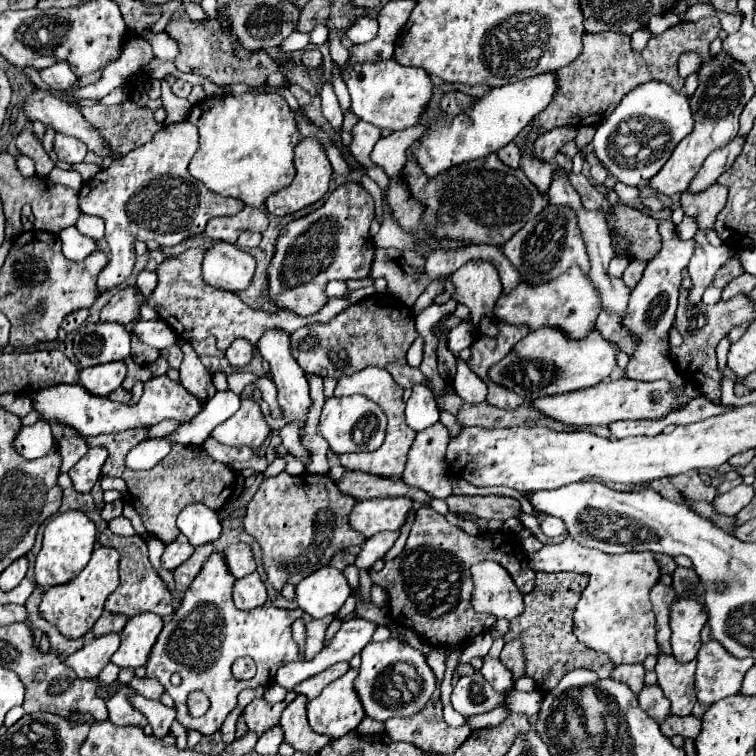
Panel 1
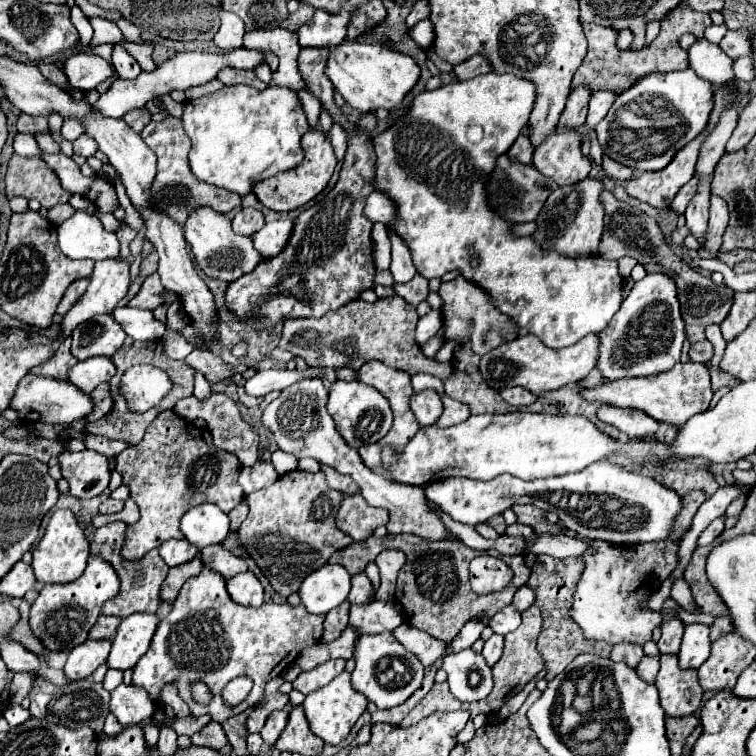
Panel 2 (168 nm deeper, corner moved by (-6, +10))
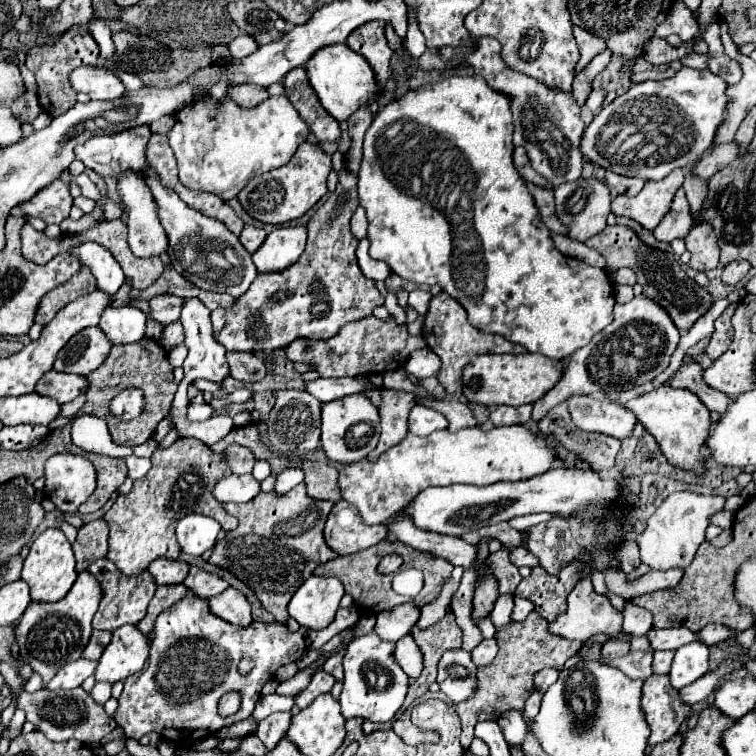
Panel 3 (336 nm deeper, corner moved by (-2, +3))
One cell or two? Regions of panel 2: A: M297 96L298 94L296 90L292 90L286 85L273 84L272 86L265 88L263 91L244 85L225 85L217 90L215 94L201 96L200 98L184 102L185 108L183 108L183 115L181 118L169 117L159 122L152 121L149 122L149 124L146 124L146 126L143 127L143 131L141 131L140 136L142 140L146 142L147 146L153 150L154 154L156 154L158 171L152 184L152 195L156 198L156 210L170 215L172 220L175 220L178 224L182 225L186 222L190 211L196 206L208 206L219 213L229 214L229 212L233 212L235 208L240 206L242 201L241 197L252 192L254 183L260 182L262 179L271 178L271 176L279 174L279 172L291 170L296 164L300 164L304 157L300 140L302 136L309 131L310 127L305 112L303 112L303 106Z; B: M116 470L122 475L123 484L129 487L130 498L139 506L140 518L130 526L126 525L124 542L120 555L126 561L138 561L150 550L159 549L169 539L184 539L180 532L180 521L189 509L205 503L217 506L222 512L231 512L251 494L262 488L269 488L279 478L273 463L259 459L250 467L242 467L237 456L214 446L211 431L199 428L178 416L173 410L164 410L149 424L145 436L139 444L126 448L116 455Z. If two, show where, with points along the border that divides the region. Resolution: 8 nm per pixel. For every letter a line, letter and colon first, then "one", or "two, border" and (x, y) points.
A: two, border (180, 118), (183, 133), (189, 140), (187, 163), (192, 173), (203, 181), (241, 196)
B: two, border (241, 466), (237, 474), (237, 483), (245, 495)

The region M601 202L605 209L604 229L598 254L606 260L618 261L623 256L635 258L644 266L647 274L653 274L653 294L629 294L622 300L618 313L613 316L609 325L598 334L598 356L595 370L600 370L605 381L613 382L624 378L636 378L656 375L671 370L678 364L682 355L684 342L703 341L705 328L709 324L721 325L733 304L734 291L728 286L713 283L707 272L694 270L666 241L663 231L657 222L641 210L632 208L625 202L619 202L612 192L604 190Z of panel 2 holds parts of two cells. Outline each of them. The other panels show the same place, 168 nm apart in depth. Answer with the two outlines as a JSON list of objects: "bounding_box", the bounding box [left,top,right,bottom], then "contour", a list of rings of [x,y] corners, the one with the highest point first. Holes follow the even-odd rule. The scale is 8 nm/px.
[{"bounding_box":[598,189,734,343],"contour":[[[606,189],[601,194],[601,202],[606,215],[598,254],[606,260],[616,261],[623,256],[630,256],[644,266],[647,274],[665,274],[665,277],[674,279],[680,312],[685,321],[686,339],[689,343],[703,341],[705,328],[709,324],[721,325],[729,314],[734,291],[723,284],[713,283],[707,272],[694,270],[680,256],[677,256],[678,254],[671,248],[670,242],[666,241],[663,231],[652,216],[632,208],[625,202],[619,202],[613,193]]]},{"bounding_box":[595,273,686,381],"contour":[[[653,273],[653,294],[629,294],[622,300],[618,313],[598,334],[598,356],[595,370],[600,370],[605,381],[656,375],[671,370],[678,364],[686,339],[685,321],[680,312],[674,279]]]}]

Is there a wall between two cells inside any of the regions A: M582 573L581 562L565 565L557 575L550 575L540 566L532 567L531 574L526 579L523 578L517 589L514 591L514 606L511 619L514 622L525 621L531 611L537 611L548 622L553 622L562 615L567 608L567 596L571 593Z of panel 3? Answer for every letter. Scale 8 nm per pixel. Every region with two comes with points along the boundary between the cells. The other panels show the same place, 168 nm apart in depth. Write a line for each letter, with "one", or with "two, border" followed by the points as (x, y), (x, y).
A: two, border (514, 598), (526, 598), (533, 605), (534, 610)

